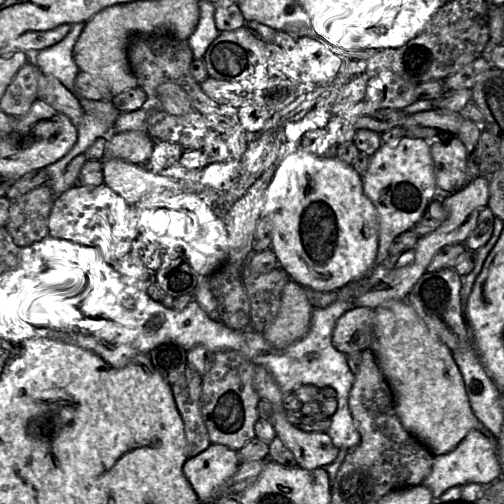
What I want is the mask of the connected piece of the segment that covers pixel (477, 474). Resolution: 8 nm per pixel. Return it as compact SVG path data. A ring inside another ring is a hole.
M484 427L470 430L452 451L435 456L433 460L432 471L422 483L432 491L433 499L438 499L454 486L462 487L468 483L487 486L502 477L497 438L489 434Z

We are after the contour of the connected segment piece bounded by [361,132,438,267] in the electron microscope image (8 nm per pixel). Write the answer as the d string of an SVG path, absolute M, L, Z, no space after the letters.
M405 132L396 144L381 143L369 156L368 169L361 178L363 191L378 215L378 250L375 267L387 258L395 237L412 230L432 200L437 197L438 189L429 142Z

